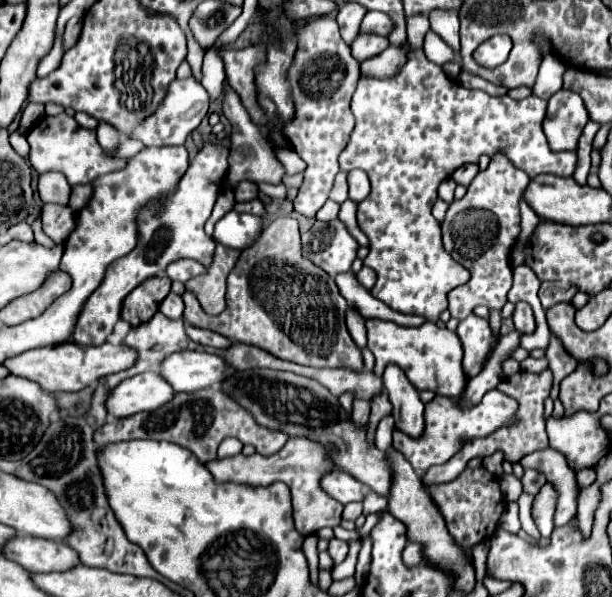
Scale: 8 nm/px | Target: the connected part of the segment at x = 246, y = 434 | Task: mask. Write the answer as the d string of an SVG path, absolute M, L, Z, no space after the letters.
M207 387L193 393L177 393L175 399L171 399L171 403L165 403L155 411L135 413L123 419L109 419L105 427L99 427L99 431L95 431L97 447L127 439L169 441L183 449L189 449L199 459L199 463L213 461L217 457L217 447L225 437L237 437L241 443L253 445L261 455L277 453L287 441L285 433L269 431L257 425L255 419L251 419L249 411L239 407L235 401L227 399L227 395L217 387Z

